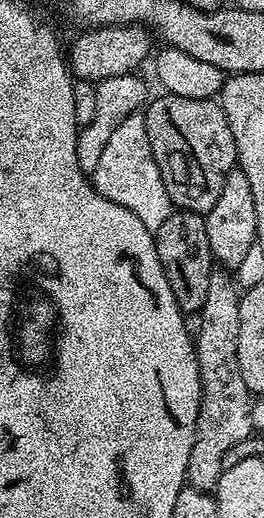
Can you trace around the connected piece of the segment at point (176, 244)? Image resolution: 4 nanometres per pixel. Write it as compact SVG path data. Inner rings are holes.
M172 210L171 215L165 217L161 229L153 234L161 269L169 281L169 289L173 289L173 297L180 311L198 313L205 305L205 296L209 293L209 281L213 274L213 256L204 216L192 211Z

